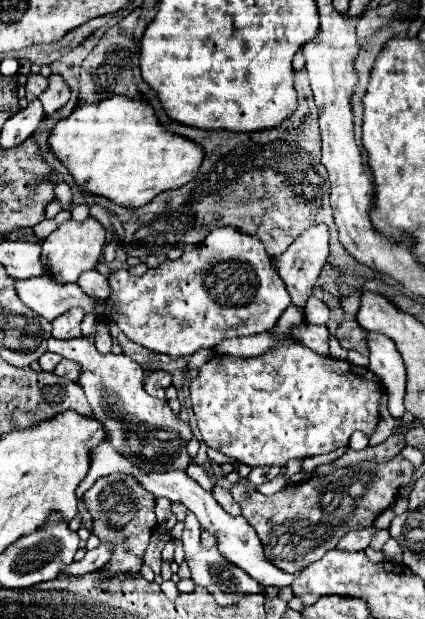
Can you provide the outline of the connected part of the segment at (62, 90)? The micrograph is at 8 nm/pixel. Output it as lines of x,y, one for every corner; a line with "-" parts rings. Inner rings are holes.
51,74
51,76
49,76
49,86
47,86
47,90
39,96
39,102
43,104
45,114
51,116
55,110
59,110
59,108
63,108
63,106
67,104
69,96
71,96
71,92
69,92
67,84
63,82
63,78
57,76
57,74

